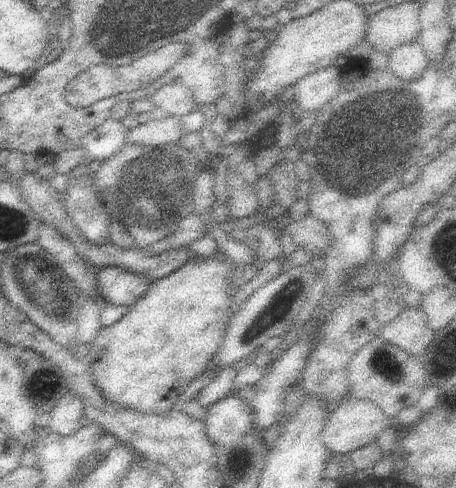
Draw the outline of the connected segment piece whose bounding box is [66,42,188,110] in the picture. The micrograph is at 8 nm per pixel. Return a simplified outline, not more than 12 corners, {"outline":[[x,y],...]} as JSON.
{"outline":[[186,42],[130,66],[92,66],[70,80],[66,100],[90,110],[98,100],[137,92],[186,54]]}

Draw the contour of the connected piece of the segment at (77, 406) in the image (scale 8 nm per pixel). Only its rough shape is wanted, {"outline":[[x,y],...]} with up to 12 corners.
{"outline":[[68,389],[58,400],[46,430],[63,437],[83,427],[84,407]]}

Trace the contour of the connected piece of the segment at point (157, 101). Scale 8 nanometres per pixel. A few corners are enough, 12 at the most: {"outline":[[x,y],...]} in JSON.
{"outline":[[178,82],[160,86],[149,99],[155,110],[179,117],[198,106]]}

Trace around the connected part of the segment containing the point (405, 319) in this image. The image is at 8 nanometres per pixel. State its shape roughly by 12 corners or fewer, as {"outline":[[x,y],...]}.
{"outline":[[421,306],[406,308],[380,334],[423,357],[434,336]]}

